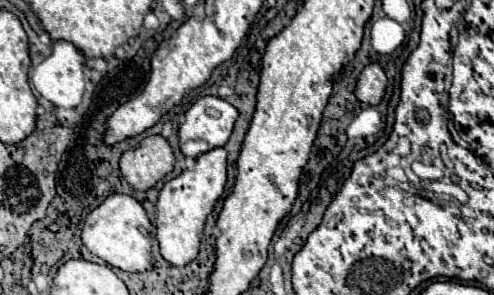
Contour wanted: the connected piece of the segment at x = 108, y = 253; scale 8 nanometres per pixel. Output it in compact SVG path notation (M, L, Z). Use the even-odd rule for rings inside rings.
M111 194L101 206L97 206L83 226L83 244L87 250L109 266L125 272L145 272L151 268L151 222L145 208L127 194Z

